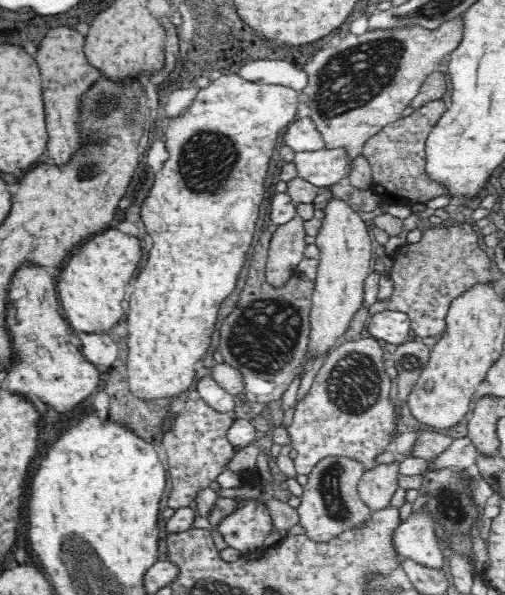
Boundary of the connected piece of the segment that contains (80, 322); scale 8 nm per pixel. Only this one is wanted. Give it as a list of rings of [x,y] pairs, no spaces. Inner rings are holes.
[[[115,228],[97,233],[95,237],[89,237],[87,241],[83,241],[83,245],[78,246],[79,249],[71,251],[71,257],[67,257],[63,269],[59,269],[55,277],[58,302],[65,311],[65,319],[75,331],[108,332],[125,315],[121,301],[126,299],[131,285],[129,281],[137,271],[142,254],[141,245],[135,236]]]

